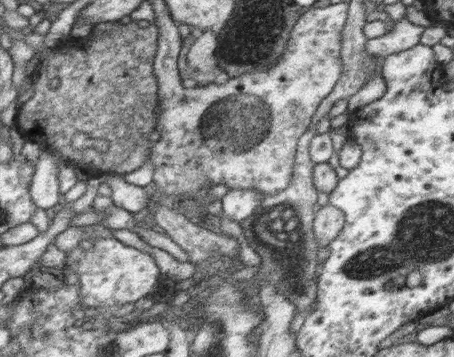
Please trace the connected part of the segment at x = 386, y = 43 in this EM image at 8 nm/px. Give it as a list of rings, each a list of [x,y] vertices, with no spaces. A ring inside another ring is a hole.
[[[403,18],[401,22],[396,23],[391,32],[387,32],[384,36],[369,39],[365,42],[365,50],[370,55],[376,57],[386,57],[396,52],[403,52],[408,48],[420,44],[420,38],[424,33],[423,26],[415,26]]]

